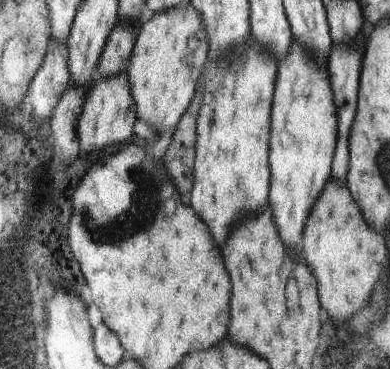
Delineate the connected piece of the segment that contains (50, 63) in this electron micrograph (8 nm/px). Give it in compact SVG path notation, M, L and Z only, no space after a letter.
M51 38L44 61L30 82L30 103L35 119L48 119L52 115L54 105L70 83L67 41Z

